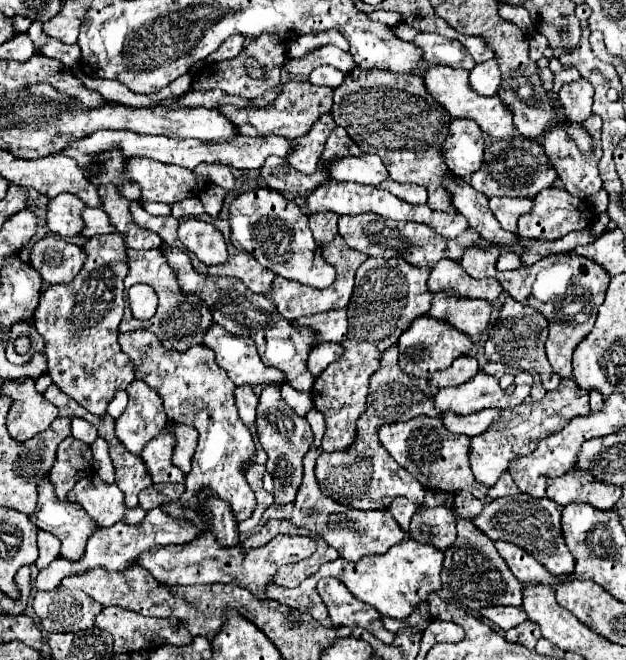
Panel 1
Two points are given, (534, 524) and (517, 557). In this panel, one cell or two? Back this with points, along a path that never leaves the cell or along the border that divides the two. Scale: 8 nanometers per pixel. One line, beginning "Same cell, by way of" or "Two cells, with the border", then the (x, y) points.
Two cells, with the border (495, 541), (510, 542), (524, 548), (537, 562), (540, 562), (547, 568), (548, 573), (554, 574), (557, 578), (573, 577)

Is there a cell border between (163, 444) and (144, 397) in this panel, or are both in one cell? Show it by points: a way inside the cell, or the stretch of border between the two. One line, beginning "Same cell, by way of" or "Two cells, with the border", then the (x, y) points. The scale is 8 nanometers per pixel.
Two cells, with the border (140, 457), (144, 447), (156, 435), (159, 435), (160, 431), (163, 431), (168, 421)

